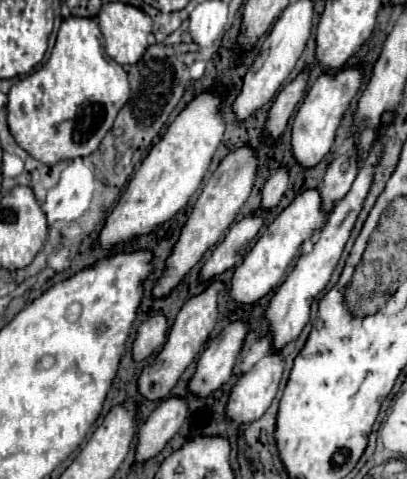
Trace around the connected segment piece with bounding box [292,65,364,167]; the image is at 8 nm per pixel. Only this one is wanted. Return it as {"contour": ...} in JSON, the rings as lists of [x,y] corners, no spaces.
{"contour":[[[354,65],[354,67],[344,67],[338,73],[322,73],[312,83],[292,123],[292,149],[294,149],[294,157],[302,167],[318,165],[324,159],[324,155],[330,151],[336,137],[336,129],[340,127],[340,121],[346,109],[350,107],[350,101],[356,97],[362,77],[364,77],[362,67]]]}

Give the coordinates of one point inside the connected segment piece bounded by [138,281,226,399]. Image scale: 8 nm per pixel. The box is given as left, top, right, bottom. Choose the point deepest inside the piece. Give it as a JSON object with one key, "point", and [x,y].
{"point":[197,318]}

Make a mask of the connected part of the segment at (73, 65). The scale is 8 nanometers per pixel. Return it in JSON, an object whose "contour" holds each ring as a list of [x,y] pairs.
{"contour":[[[66,17],[50,59],[38,71],[12,85],[6,105],[8,127],[18,145],[42,163],[86,157],[98,149],[102,137],[112,129],[128,97],[128,75],[122,65],[106,57],[96,19]]]}

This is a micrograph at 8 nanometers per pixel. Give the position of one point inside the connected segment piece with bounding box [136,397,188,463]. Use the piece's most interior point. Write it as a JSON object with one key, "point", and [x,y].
{"point":[161,426]}

